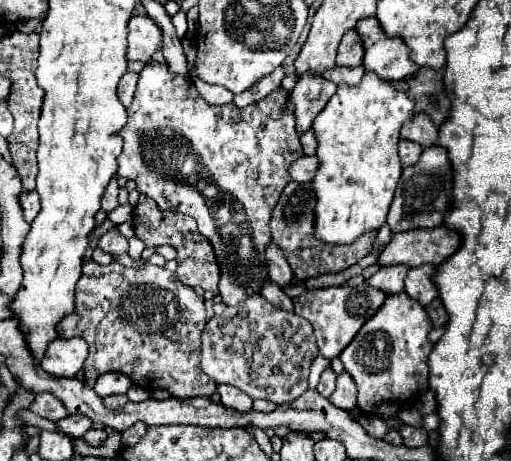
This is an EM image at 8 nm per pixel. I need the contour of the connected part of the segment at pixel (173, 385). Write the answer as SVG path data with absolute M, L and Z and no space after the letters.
M94 261L84 263L82 277L76 287L76 309L66 315L58 325L60 337L82 337L90 345L88 359L84 363L86 383L92 387L94 379L106 371L118 371L132 379L134 385L148 391L166 389L176 399L186 397L212 397L216 383L204 375L200 369L200 335L206 325L204 299L194 293L192 287L186 287L178 281L172 271L166 271L158 265L142 267L124 267L120 263L98 265Z

